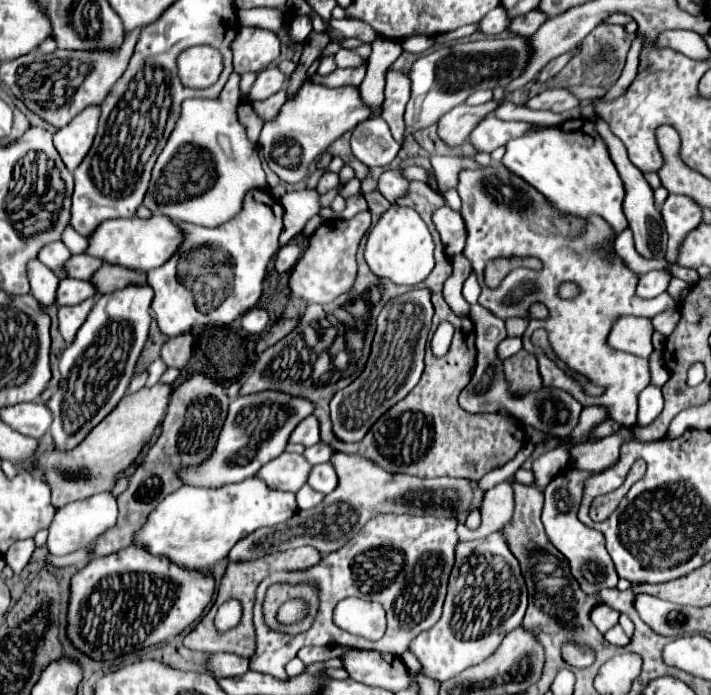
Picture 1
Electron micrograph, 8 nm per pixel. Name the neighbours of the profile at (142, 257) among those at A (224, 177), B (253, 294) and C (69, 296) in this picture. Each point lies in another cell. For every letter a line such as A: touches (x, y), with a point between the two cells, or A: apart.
A: touches (167, 216)
B: touches (176, 250)
C: apart

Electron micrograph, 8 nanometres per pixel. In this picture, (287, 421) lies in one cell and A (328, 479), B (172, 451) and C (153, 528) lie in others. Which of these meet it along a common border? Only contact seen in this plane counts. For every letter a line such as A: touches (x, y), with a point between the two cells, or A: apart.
A: apart
B: touches (213, 449)
C: touches (220, 486)

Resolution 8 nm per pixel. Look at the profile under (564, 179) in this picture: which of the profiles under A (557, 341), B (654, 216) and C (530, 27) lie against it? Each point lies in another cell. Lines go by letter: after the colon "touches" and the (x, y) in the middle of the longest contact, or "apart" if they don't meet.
A: touches (567, 215)
B: touches (616, 169)
C: apart

